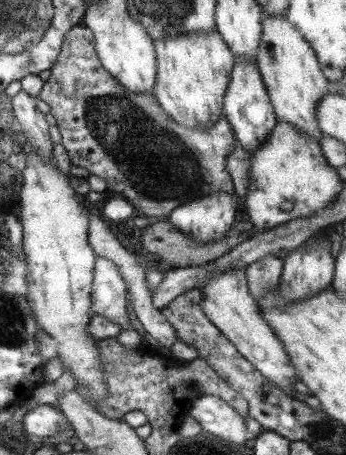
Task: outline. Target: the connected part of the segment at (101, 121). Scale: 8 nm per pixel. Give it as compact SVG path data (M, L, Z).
M79 24L69 30L57 60L50 68L51 75L37 96L49 105L50 114L56 119L56 126L61 133L60 144L69 153L71 165L85 168L90 175L103 179L107 183L107 191L121 194L136 208L138 215L151 216L158 221L169 221L171 211L178 206L216 192L226 192L235 202L239 202L226 166L235 138L225 116L221 117L217 125L209 126L209 129L189 129L175 123L159 106L153 91L135 94L121 86L103 68L95 46L95 37L89 27Z

